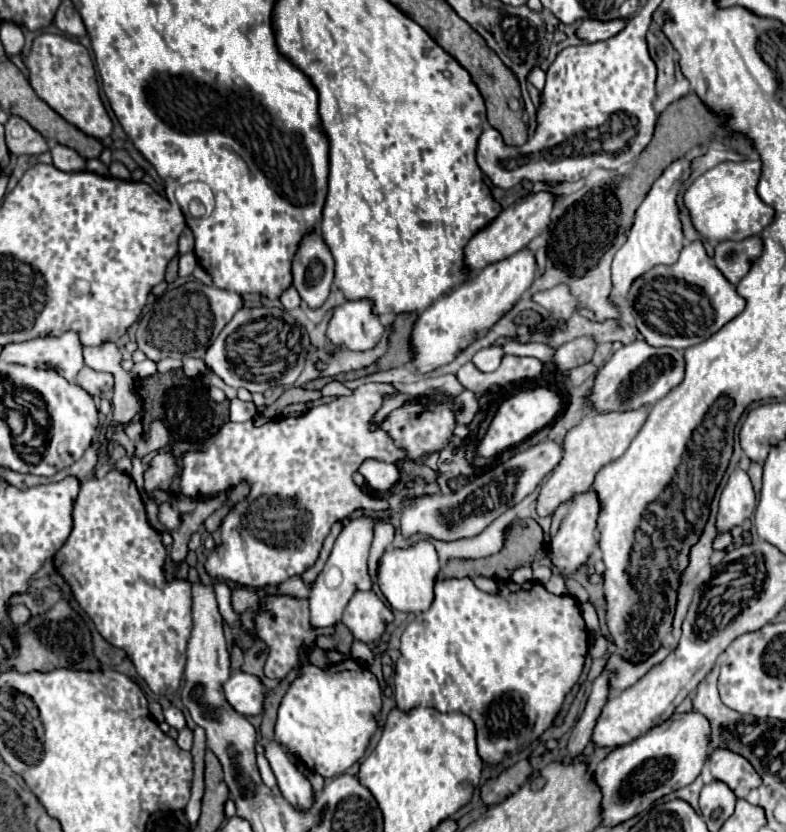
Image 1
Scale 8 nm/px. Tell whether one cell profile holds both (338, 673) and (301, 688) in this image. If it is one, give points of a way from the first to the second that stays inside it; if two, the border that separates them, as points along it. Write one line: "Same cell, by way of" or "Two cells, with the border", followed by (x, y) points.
Same cell, by way of (323, 699)

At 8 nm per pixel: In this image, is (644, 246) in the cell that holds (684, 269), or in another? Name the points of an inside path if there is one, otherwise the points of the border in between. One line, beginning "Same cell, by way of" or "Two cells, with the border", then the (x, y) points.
Two cells, with the border (623, 308), (633, 282), (655, 266), (675, 264), (686, 243)

